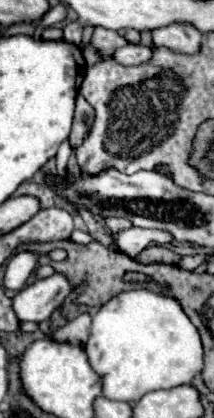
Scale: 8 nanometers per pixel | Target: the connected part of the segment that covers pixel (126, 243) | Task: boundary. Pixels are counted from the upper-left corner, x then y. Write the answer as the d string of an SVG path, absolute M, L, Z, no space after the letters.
M132 226L116 234L118 250L128 254L130 258L140 254L148 244L166 244L166 242L172 242L172 236L162 230L148 230L148 228Z

